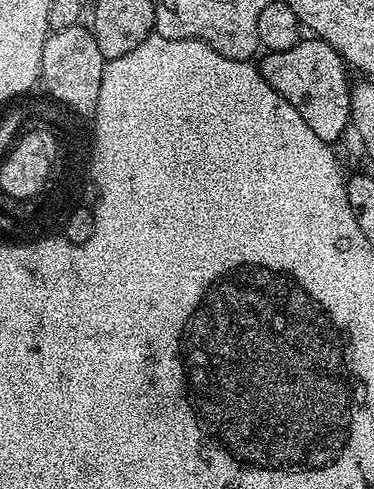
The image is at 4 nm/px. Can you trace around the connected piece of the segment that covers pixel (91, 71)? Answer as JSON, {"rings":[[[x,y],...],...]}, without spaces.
{"rings":[[[70,23],[56,31],[50,32],[45,41],[41,56],[40,80],[45,81],[48,94],[57,93],[58,97],[69,100],[83,113],[93,109],[97,100],[97,85],[101,72],[105,71],[105,57],[99,51],[99,43],[95,43],[92,32],[81,23]]]}

